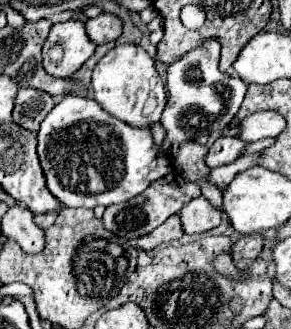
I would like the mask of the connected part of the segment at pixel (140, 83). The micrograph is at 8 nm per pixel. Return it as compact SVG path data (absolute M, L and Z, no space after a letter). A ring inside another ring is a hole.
M117 44L111 48L95 66L91 76L93 98L119 120L147 128L153 122L159 122L161 112L165 108L165 86L155 70L155 60L137 44Z

